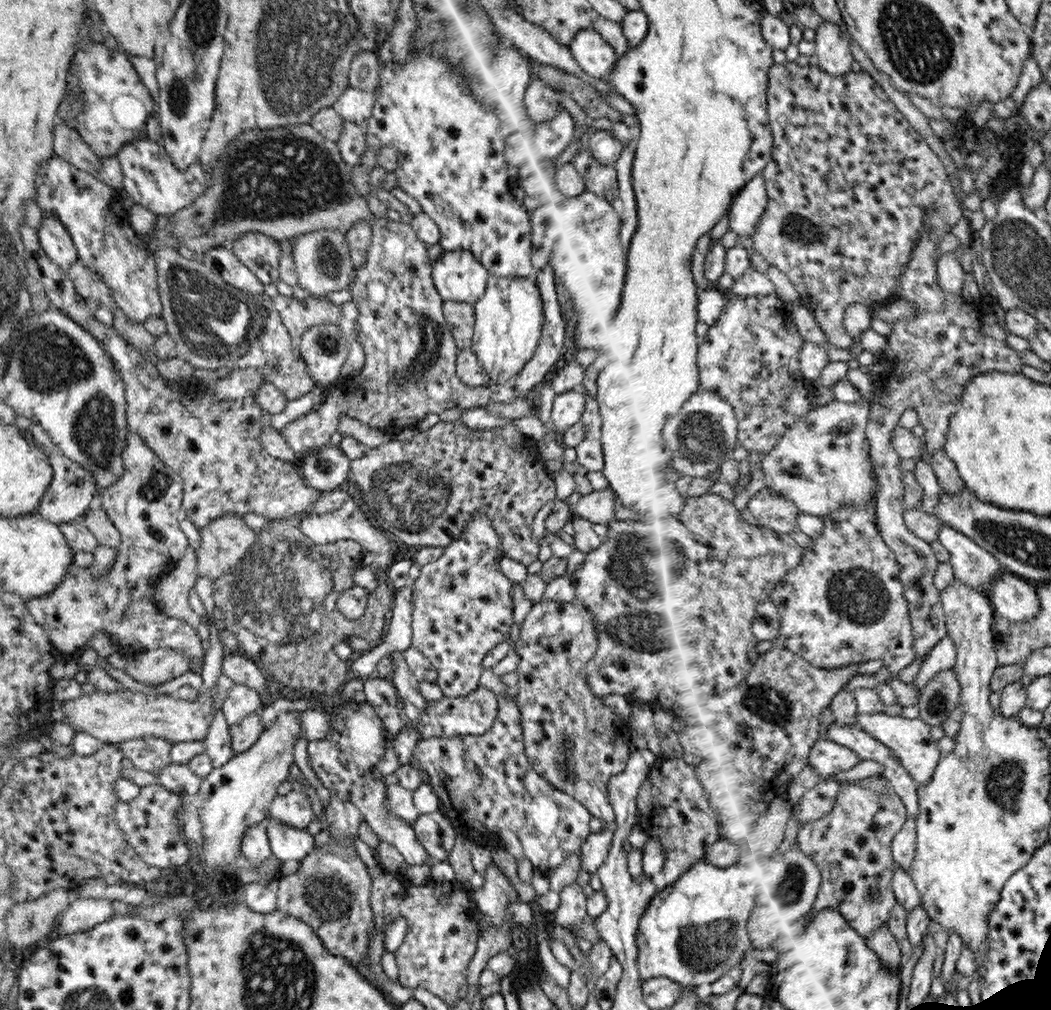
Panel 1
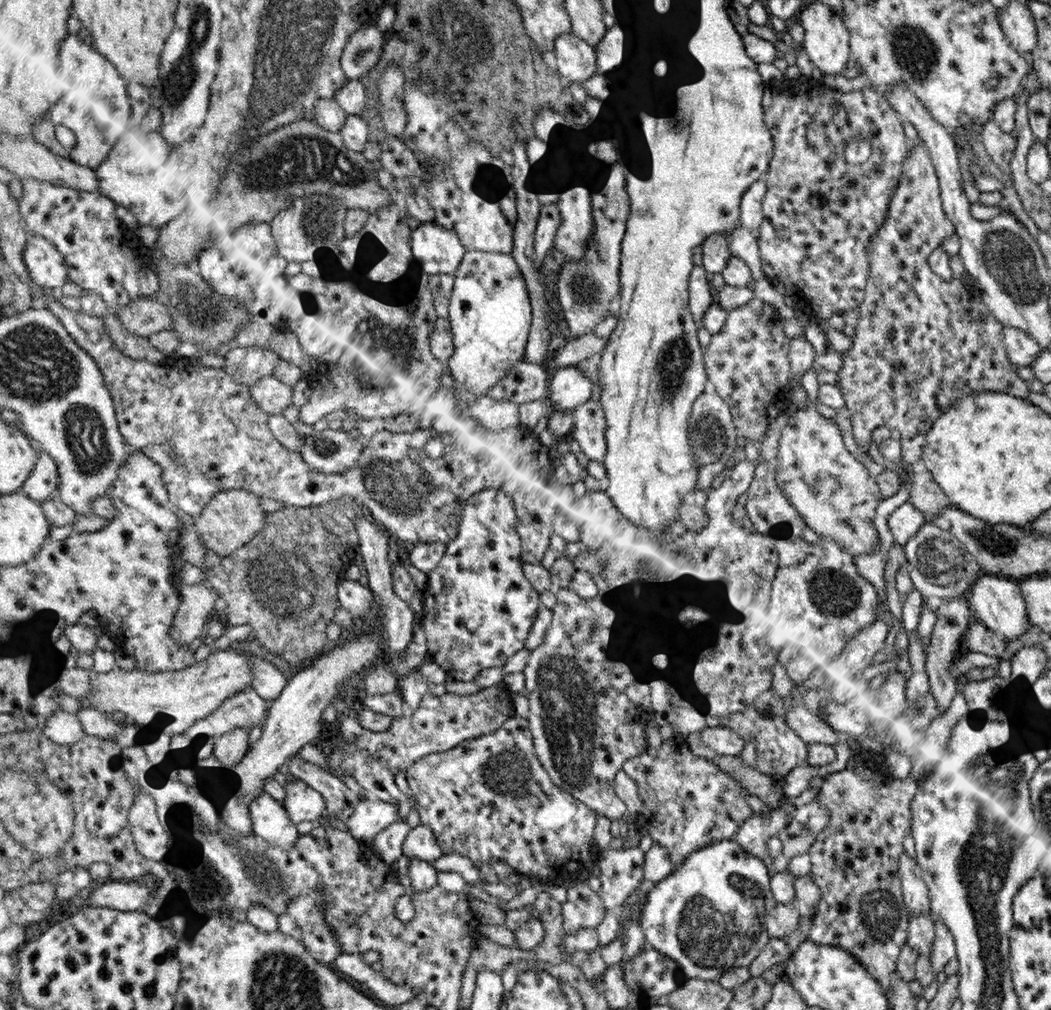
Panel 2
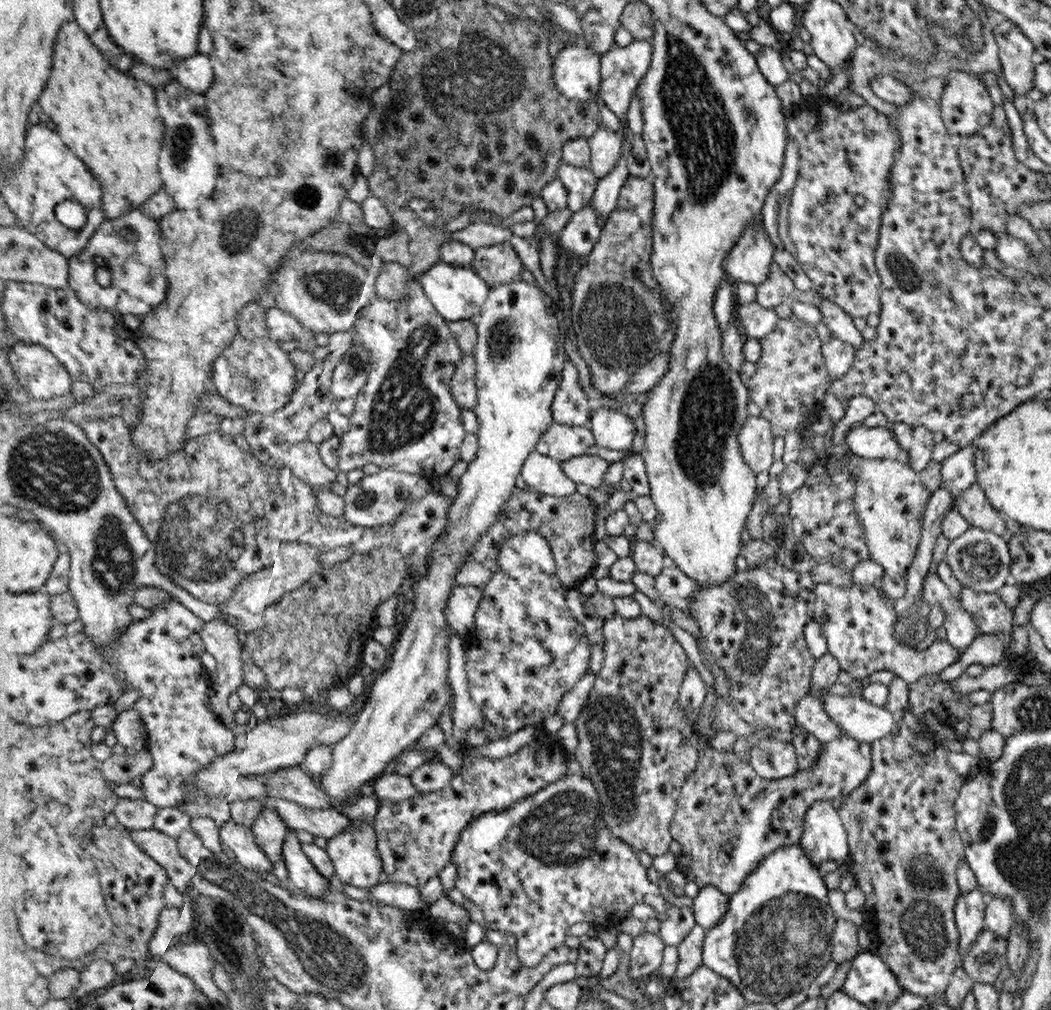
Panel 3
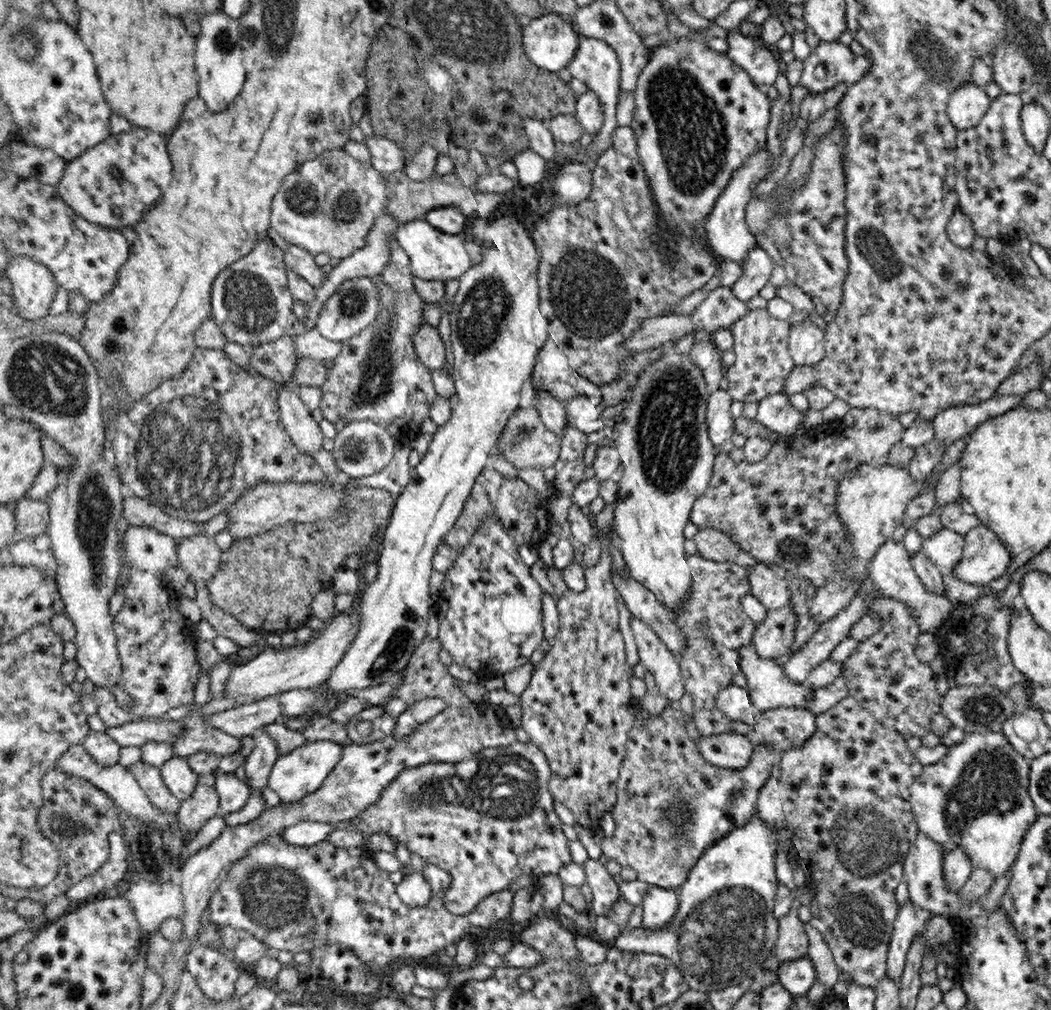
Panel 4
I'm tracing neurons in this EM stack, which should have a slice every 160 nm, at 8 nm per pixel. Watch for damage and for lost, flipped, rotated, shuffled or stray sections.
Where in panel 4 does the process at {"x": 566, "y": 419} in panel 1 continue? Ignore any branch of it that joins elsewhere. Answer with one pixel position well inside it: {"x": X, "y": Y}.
{"x": 588, "y": 416}

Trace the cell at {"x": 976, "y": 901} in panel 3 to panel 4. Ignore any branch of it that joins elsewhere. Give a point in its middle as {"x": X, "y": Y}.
{"x": 912, "y": 919}

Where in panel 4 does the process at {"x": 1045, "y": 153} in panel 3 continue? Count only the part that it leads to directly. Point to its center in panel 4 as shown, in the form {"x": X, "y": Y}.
{"x": 1035, "y": 119}

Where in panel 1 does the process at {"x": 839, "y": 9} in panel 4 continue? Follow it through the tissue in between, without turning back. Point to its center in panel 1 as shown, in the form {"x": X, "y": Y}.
{"x": 833, "y": 48}

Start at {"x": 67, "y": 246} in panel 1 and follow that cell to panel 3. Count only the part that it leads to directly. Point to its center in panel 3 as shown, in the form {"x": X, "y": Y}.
{"x": 39, "y": 371}

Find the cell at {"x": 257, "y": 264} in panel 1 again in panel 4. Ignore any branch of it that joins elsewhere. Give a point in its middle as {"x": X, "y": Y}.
{"x": 299, "y": 261}

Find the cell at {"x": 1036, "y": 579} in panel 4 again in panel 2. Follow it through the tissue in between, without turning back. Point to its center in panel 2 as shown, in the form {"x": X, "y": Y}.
{"x": 1028, "y": 663}

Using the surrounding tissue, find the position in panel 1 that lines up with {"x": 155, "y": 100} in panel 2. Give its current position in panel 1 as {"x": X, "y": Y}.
{"x": 165, "y": 97}

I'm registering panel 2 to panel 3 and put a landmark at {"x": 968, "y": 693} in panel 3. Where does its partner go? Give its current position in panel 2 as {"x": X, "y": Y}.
{"x": 927, "y": 687}

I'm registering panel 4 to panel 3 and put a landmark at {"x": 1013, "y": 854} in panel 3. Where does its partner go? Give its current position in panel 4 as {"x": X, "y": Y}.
{"x": 960, "y": 836}

